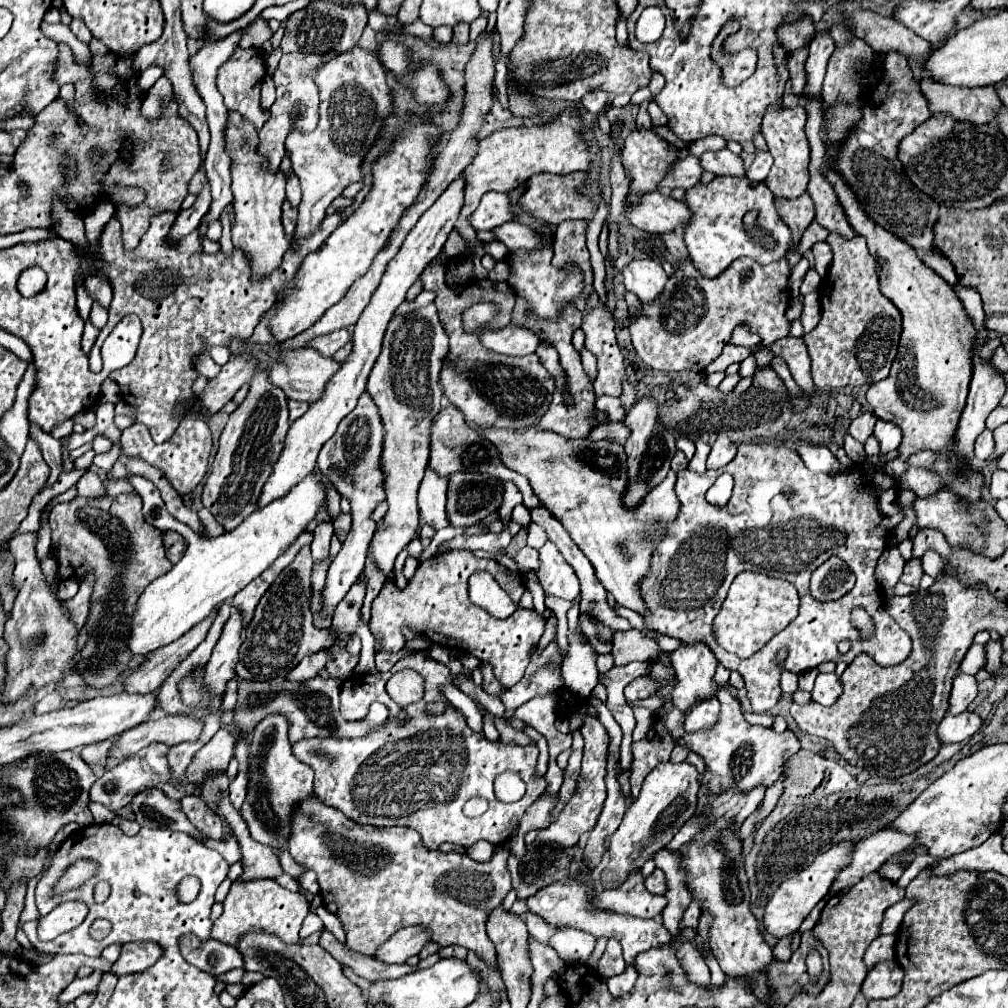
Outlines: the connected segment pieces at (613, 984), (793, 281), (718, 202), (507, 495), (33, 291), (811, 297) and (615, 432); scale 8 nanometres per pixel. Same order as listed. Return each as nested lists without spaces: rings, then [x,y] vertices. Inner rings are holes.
[[[628,967],[624,973],[620,973],[620,975],[616,975],[616,977],[610,977],[610,979],[604,979],[604,983],[608,985],[610,995],[618,999],[618,997],[626,995],[628,991],[632,991],[636,979],[638,979],[636,969],[630,969],[630,967]]]
[[[802,257],[800,259],[800,263],[792,269],[792,275],[790,275],[790,281],[788,281],[788,291],[790,291],[790,295],[792,297],[798,297],[800,295],[800,283],[802,283],[802,279],[804,279],[804,273],[806,273],[806,269],[810,267],[810,263],[808,263],[808,259],[806,257]]]
[[[716,177],[710,185],[700,185],[692,187],[686,195],[686,205],[690,207],[694,221],[690,221],[684,231],[686,231],[686,247],[690,253],[692,265],[704,275],[704,277],[718,277],[722,275],[732,261],[736,261],[742,255],[748,255],[752,259],[772,259],[780,261],[792,247],[792,231],[790,227],[782,221],[774,207],[774,195],[764,183],[754,183],[750,179],[734,179],[734,177]],[[746,211],[758,211],[758,225],[762,225],[775,241],[778,241],[774,251],[762,249],[758,243],[750,241],[750,237],[744,233],[742,227],[742,215]]]
[[[512,481],[504,483],[504,499],[502,499],[502,507],[498,509],[500,519],[502,519],[504,525],[508,525],[510,515],[512,515],[512,509],[514,509],[516,505],[520,505],[520,503],[522,503],[522,493],[518,491],[518,487],[516,487]]]
[[[38,267],[34,269],[26,269],[20,279],[18,279],[18,291],[24,297],[33,297],[40,293],[46,285],[46,273]]]
[[[808,293],[808,295],[804,295],[800,321],[804,328],[804,333],[814,329],[816,323],[820,321],[820,297],[818,297],[818,293]]]
[[[608,423],[608,425],[600,425],[596,427],[596,431],[592,431],[586,439],[590,441],[598,441],[598,439],[608,439],[608,441],[616,441],[616,443],[624,443],[628,435],[628,429],[624,423]]]

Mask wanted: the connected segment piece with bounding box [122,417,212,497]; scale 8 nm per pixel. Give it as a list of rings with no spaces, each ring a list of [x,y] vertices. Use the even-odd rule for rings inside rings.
[[[186,417],[180,421],[176,433],[162,445],[156,445],[150,437],[148,427],[142,423],[134,423],[128,429],[122,431],[122,451],[126,457],[136,457],[146,461],[148,465],[160,469],[164,477],[170,481],[170,485],[178,491],[178,495],[188,495],[206,475],[208,471],[208,459],[212,451],[212,433],[208,425],[198,417]]]

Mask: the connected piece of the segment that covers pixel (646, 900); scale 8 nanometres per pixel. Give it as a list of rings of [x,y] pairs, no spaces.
[[[632,871],[626,881],[616,889],[604,889],[592,897],[592,903],[610,913],[632,915],[642,919],[652,919],[662,913],[666,899],[662,895],[652,895],[642,883],[642,871]]]

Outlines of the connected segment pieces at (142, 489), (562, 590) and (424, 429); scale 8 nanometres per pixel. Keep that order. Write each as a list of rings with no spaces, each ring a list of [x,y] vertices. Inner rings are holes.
[[[310,473],[282,499],[276,499],[274,503],[254,511],[236,529],[226,531],[216,539],[202,539],[188,525],[176,521],[166,511],[158,489],[148,479],[140,475],[128,475],[128,481],[144,501],[142,513],[146,515],[146,521],[156,529],[168,527],[180,533],[188,543],[184,557],[166,575],[154,579],[138,599],[130,633],[130,649],[134,655],[150,653],[180,639],[188,629],[206,619],[222,601],[232,599],[252,579],[266,571],[266,567],[270,567],[294,543],[294,539],[306,531],[316,513],[322,507],[328,507],[326,485],[318,479],[318,473]]]
[[[547,540],[546,545],[540,549],[538,579],[548,595],[560,599],[576,599],[580,593],[580,585],[574,569],[564,561],[564,557],[550,540]]]
[[[434,305],[422,307],[404,317],[392,317],[384,335],[382,353],[368,377],[366,391],[370,391],[370,397],[374,399],[384,425],[384,449],[380,461],[384,471],[388,513],[378,523],[368,547],[368,553],[382,575],[392,571],[394,559],[420,529],[416,493],[428,465],[430,423],[432,417],[440,411],[442,389],[438,377],[442,359],[446,355],[446,345],[448,339],[442,331]]]

